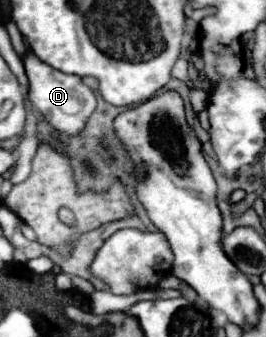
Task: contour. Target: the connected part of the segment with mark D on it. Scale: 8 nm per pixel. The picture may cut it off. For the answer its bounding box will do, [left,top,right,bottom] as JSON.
[23,51,97,135]

